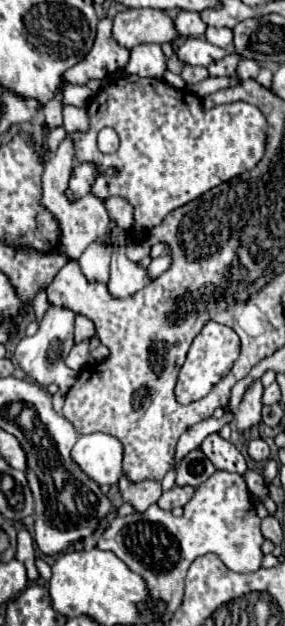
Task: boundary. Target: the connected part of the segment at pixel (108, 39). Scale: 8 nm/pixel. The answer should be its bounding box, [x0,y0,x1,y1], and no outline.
[65,18,129,84]

